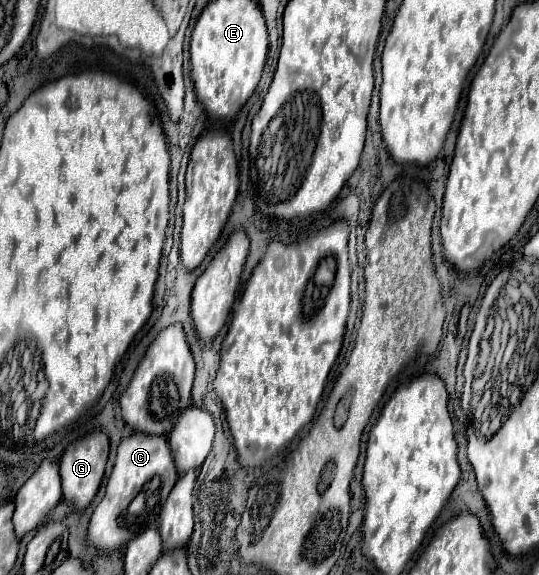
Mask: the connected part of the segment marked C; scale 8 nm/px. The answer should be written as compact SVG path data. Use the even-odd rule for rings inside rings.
M133 433L129 437L125 437L119 447L117 447L117 457L115 457L115 465L113 465L113 473L107 481L107 489L105 489L105 497L101 499L101 503L97 505L97 509L91 515L89 521L89 531L87 531L87 539L103 553L117 549L121 545L125 545L135 533L121 529L119 527L119 519L121 515L127 511L129 503L137 497L137 493L143 489L145 483L149 483L153 477L161 479L161 489L159 489L159 497L167 495L171 491L171 487L177 481L177 469L169 451L169 443L165 437L161 435L145 435L145 433Z

